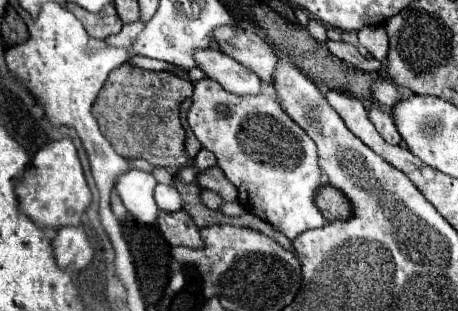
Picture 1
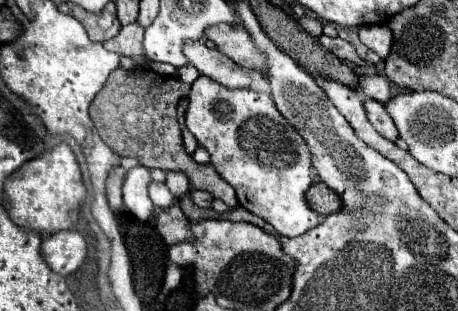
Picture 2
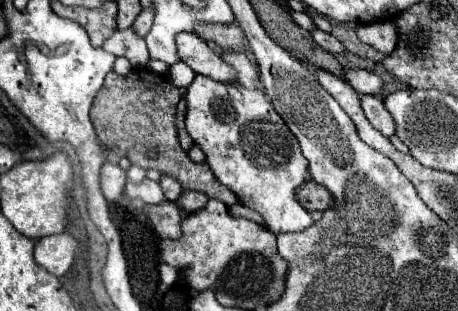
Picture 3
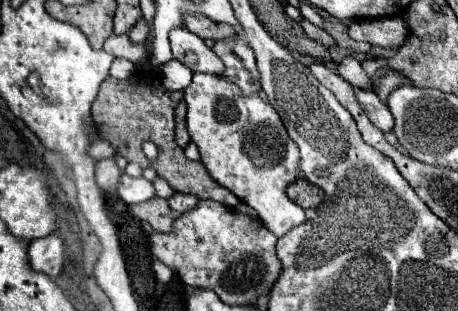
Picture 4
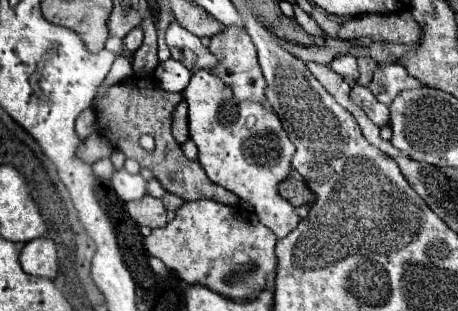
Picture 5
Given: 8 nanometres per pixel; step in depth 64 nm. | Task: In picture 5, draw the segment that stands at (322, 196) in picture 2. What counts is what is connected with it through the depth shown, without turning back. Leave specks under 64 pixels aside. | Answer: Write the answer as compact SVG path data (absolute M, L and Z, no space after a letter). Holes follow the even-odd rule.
M288 178L280 184L280 196L286 198L290 204L294 206L310 206L314 204L314 192L310 188L306 188L304 180L298 178Z

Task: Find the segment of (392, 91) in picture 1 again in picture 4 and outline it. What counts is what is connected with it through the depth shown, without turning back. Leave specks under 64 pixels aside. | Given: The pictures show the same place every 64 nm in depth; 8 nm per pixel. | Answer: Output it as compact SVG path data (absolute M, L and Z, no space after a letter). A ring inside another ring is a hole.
M344 58L342 64L336 66L336 70L354 88L360 88L360 90L372 90L374 88L374 80L362 70L360 62L354 58Z

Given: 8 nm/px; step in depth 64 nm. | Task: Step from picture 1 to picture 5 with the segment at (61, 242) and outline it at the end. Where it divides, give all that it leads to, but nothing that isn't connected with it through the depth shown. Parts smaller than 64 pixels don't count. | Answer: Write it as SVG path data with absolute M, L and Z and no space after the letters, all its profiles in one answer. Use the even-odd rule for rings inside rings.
M38 238L26 242L20 252L20 264L24 272L44 278L56 278L58 274L58 250L50 238Z

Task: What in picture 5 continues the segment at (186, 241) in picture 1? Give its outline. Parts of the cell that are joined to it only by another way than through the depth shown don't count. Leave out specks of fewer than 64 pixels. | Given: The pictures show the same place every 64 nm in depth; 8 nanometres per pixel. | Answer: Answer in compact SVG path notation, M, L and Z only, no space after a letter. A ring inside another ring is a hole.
M144 196L142 200L128 202L126 212L140 224L140 226L150 226L150 228L164 228L168 224L166 218L166 208L162 200L154 196Z

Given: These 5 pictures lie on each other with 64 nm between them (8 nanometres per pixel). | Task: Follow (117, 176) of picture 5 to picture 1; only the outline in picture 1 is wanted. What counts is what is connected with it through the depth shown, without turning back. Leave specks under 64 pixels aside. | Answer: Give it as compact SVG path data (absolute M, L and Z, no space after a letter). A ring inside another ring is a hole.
M158 184L156 186L156 192L154 192L154 198L156 198L156 204L164 212L178 212L178 210L184 208L182 206L182 196L180 196L180 192L174 186Z

